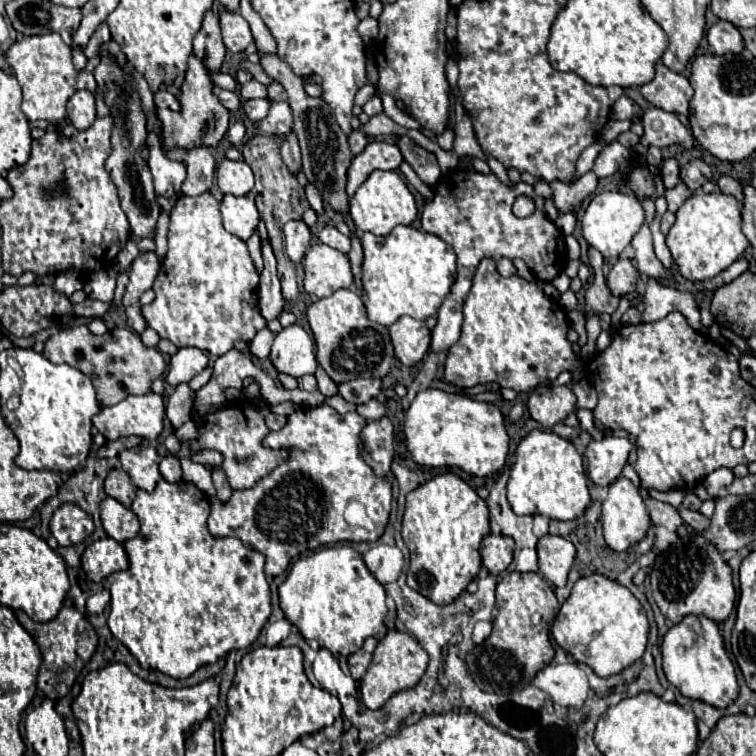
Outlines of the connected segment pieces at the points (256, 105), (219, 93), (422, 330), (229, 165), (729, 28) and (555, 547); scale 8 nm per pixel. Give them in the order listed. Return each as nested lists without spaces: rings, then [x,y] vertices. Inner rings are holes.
[[[262,98],[262,100],[248,100],[248,102],[244,102],[242,110],[244,110],[248,120],[262,120],[268,114],[268,104],[270,102],[266,98]]]
[[[212,86],[212,92],[216,94],[216,98],[228,108],[228,110],[232,110],[232,112],[236,112],[236,110],[240,110],[240,98],[238,98],[238,94],[236,92],[228,92],[228,90],[222,90],[220,86]]]
[[[402,316],[396,324],[392,324],[390,338],[396,356],[404,366],[418,364],[430,348],[430,330],[422,320],[414,320],[412,316]]]
[[[222,160],[216,168],[216,180],[224,194],[246,196],[254,186],[254,174],[244,160]]]
[[[720,20],[708,30],[708,44],[712,46],[712,52],[718,56],[740,54],[744,48],[744,38],[736,26]]]
[[[544,536],[538,540],[538,574],[552,582],[554,586],[562,588],[566,584],[568,572],[574,564],[576,548],[570,540],[562,536]]]

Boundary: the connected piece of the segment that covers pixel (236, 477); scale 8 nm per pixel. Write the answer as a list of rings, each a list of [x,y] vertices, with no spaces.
[[[246,398],[226,402],[224,406],[204,416],[194,414],[194,420],[198,422],[200,428],[198,428],[198,438],[194,438],[190,444],[190,452],[218,450],[224,456],[222,464],[220,466],[206,464],[206,468],[208,470],[220,468],[226,474],[232,490],[248,490],[256,486],[256,482],[264,478],[264,474],[270,474],[276,466],[280,466],[280,462],[284,462],[284,458],[288,458],[288,450],[272,450],[272,448],[262,446],[264,434],[270,432],[264,422],[268,414],[270,410],[262,410],[252,400],[246,400]]]

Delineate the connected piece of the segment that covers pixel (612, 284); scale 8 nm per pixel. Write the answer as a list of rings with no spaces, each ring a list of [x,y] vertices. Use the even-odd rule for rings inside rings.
[[[620,258],[614,268],[610,270],[608,278],[608,288],[614,296],[624,296],[636,290],[636,268],[634,268],[634,260],[628,258]]]

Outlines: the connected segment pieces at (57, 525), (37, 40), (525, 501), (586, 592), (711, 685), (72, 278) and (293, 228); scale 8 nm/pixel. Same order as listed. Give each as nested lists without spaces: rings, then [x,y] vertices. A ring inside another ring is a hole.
[[[62,504],[50,520],[50,532],[60,546],[74,546],[94,532],[94,522],[80,506]]]
[[[44,34],[44,36],[24,36],[14,42],[6,54],[10,68],[14,70],[16,80],[22,86],[24,102],[22,112],[30,122],[46,120],[48,124],[58,124],[66,118],[66,102],[76,92],[76,68],[72,64],[70,46],[66,46],[60,34]]]
[[[532,430],[516,448],[516,464],[508,478],[508,502],[516,514],[542,514],[552,520],[574,520],[590,504],[582,454],[566,438],[550,430]]]
[[[592,574],[574,584],[550,632],[556,644],[572,654],[576,662],[588,664],[598,676],[608,678],[642,658],[648,640],[648,618],[628,588],[602,574]]]
[[[686,616],[678,624],[672,624],[670,630],[666,632],[662,640],[662,670],[666,674],[666,680],[674,684],[682,696],[702,700],[706,704],[712,704],[716,708],[728,708],[736,696],[738,696],[738,680],[736,680],[736,670],[726,654],[724,648],[724,638],[718,630],[718,624],[706,616]]]
[[[68,270],[68,272],[62,272],[56,276],[54,280],[54,290],[56,294],[64,294],[66,298],[70,298],[76,290],[82,290],[82,278],[80,278],[80,272],[76,270]]]
[[[292,220],[284,226],[284,248],[286,256],[298,264],[304,258],[306,248],[310,246],[310,230],[302,220]]]

